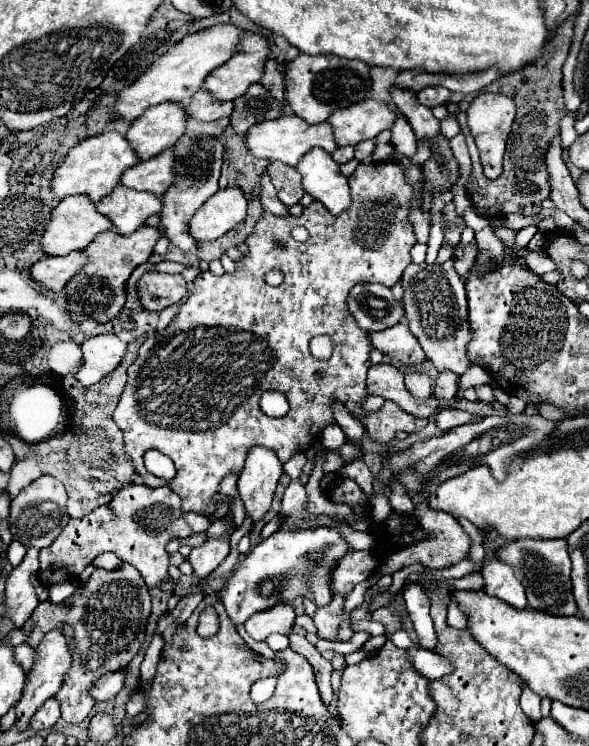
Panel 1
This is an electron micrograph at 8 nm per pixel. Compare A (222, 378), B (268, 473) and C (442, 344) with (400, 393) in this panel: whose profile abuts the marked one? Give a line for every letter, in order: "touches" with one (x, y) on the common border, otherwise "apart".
A: touches (365, 380)
B: apart
C: apart

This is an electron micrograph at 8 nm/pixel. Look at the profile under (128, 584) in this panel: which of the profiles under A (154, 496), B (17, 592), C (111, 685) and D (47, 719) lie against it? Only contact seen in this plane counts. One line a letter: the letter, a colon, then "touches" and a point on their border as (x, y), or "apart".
A: touches (138, 572)
B: touches (34, 609)
C: touches (99, 678)
D: touches (59, 705)

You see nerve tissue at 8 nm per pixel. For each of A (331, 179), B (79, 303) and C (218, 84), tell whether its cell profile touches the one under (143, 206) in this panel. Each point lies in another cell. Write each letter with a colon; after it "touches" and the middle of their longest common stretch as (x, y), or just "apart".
A: apart
B: touches (130, 233)
C: apart

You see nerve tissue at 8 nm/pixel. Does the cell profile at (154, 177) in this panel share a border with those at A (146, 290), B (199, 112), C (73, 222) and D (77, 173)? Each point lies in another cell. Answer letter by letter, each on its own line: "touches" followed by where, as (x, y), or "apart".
A: apart
B: apart
C: apart
D: touches (127, 170)

